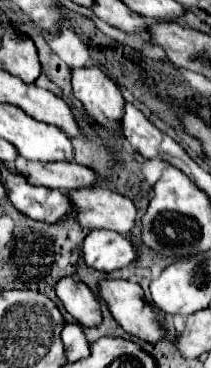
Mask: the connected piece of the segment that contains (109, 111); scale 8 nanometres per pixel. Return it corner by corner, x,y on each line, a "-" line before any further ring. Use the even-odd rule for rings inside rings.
77,68
71,72
73,94
81,100
87,114
115,136
123,136
123,94
115,82
111,82
99,68

